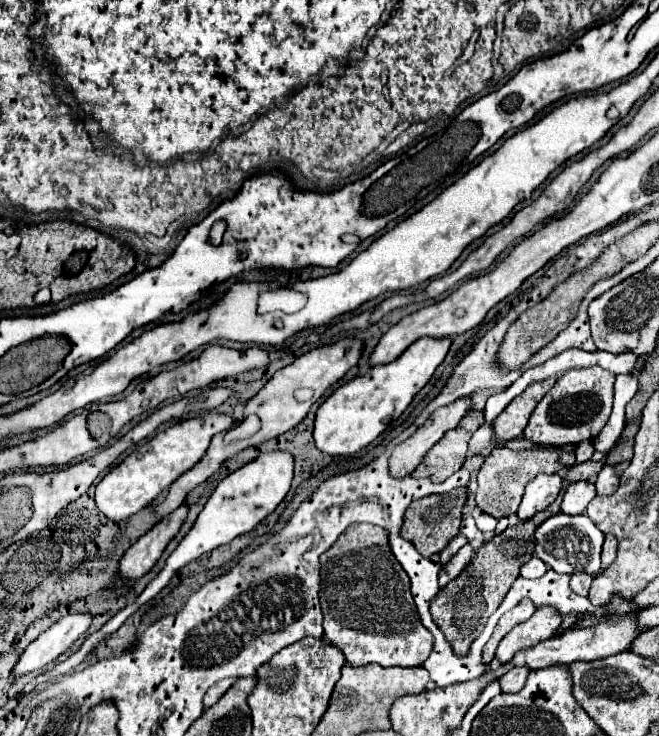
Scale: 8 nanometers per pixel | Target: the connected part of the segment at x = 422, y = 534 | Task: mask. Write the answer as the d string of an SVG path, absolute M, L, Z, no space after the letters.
M456 488L450 494L434 494L434 496L426 496L422 500L412 502L406 510L406 516L404 516L402 538L410 540L422 556L438 554L450 542L450 538L454 538L460 532L462 508L464 508L466 498L468 498L468 490Z

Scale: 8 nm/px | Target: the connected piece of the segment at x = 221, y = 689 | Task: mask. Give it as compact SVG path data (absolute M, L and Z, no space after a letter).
M224 678L224 680L220 680L220 682L216 682L208 692L206 692L206 696L204 696L204 710L208 710L210 706L214 706L224 694L226 694L226 690L234 684L236 680L232 680L232 678Z

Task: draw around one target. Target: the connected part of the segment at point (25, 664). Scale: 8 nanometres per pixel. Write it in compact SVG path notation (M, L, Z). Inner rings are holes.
M70 614L62 620L56 620L46 632L42 632L20 656L14 674L22 676L28 672L34 672L48 662L56 660L60 654L64 654L90 626L92 614Z

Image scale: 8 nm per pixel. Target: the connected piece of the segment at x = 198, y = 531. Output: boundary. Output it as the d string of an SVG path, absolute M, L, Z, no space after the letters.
M266 452L266 454L260 454L256 460L248 462L246 466L242 466L240 470L232 472L230 476L226 476L218 488L214 490L214 494L208 498L206 506L202 508L196 524L192 526L192 530L182 538L182 542L178 544L178 548L168 556L164 568L158 572L158 576L146 586L146 590L132 602L132 604L126 604L120 612L116 612L100 630L92 632L90 636L86 636L86 640L82 642L82 646L70 656L70 670L76 668L86 654L92 652L92 648L104 640L106 636L110 636L112 632L116 632L128 616L132 616L144 602L148 602L150 598L154 598L168 582L170 578L182 568L186 566L188 562L196 560L198 556L222 546L222 544L228 544L232 542L236 536L240 534L246 534L246 532L252 532L268 514L274 512L274 508L284 500L284 496L288 494L290 490L290 482L292 482L292 476L294 476L294 462L292 462L292 456L288 452Z

